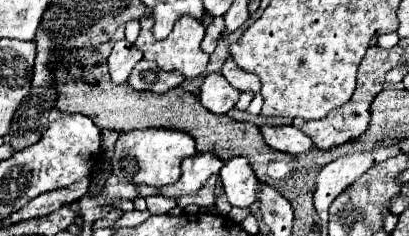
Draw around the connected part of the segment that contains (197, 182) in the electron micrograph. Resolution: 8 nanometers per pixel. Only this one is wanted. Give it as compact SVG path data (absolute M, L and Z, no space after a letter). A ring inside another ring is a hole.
M197 154L195 158L185 158L181 180L171 186L161 186L159 194L165 198L195 194L199 188L205 186L207 178L211 174L219 174L221 166L223 166L223 162L219 158L213 158L211 154Z

